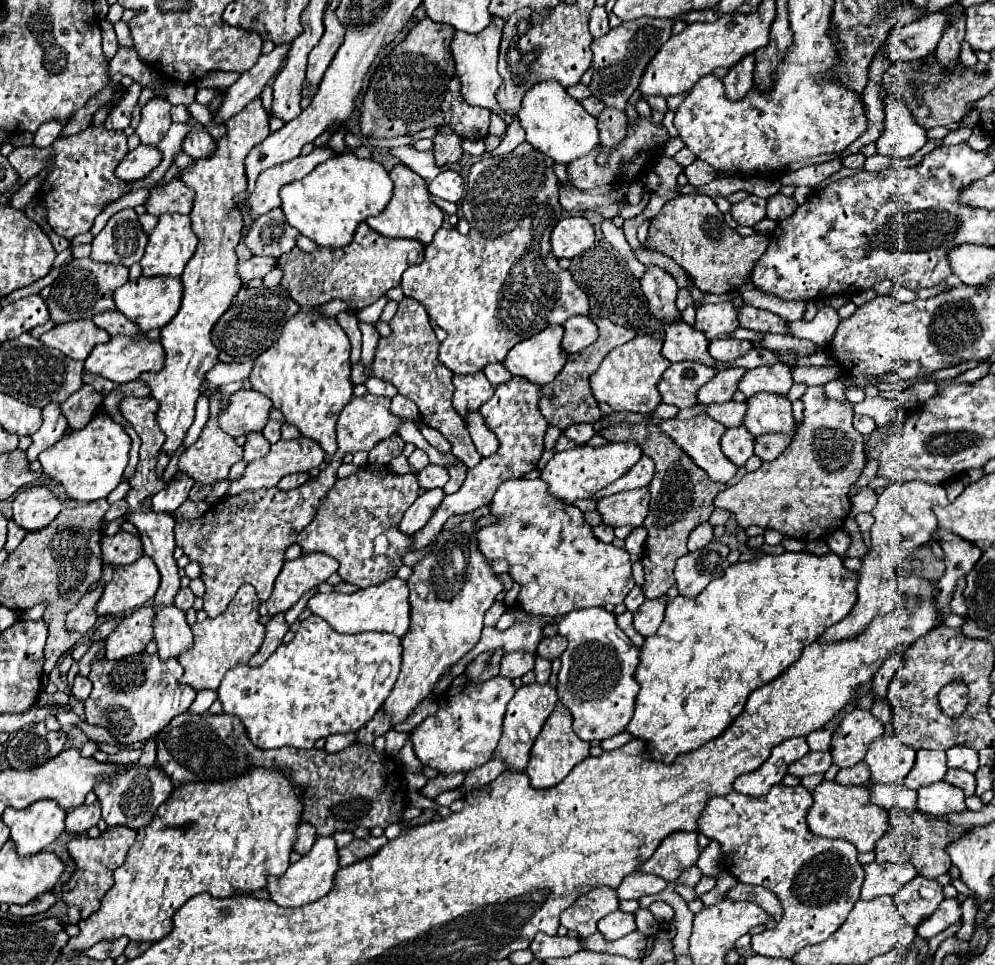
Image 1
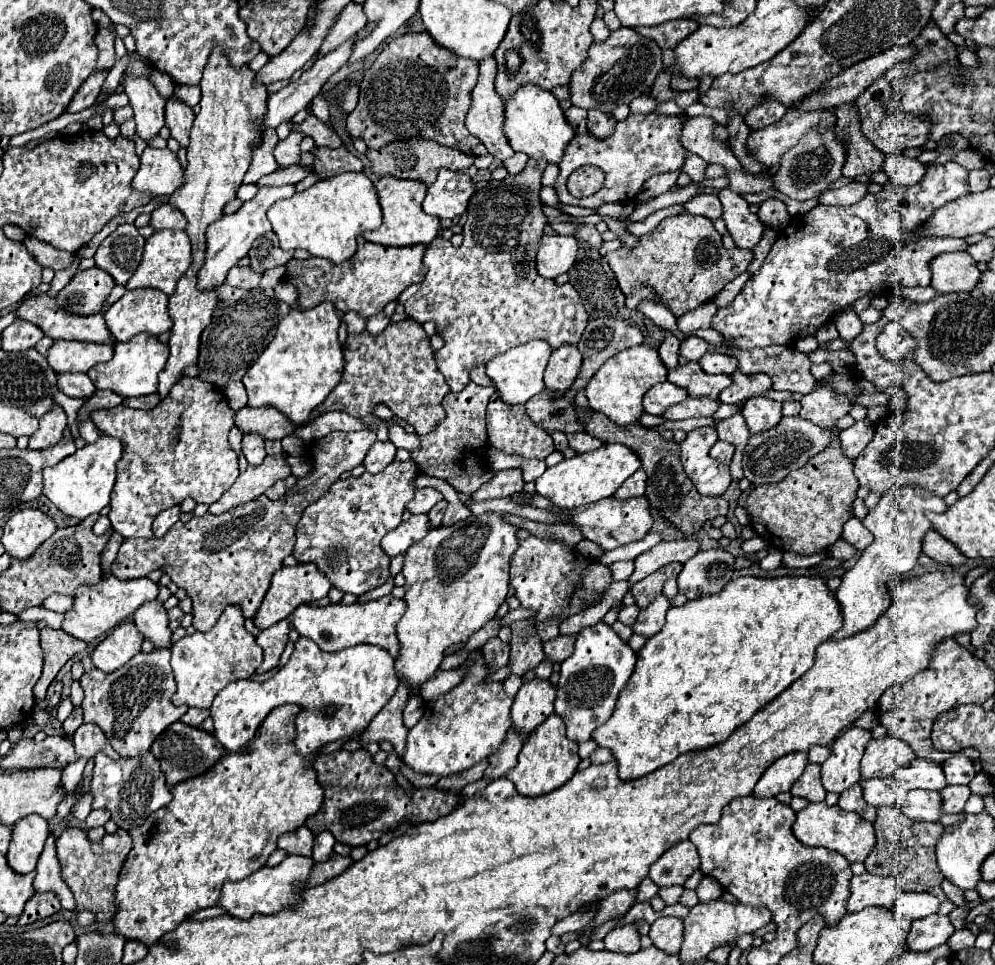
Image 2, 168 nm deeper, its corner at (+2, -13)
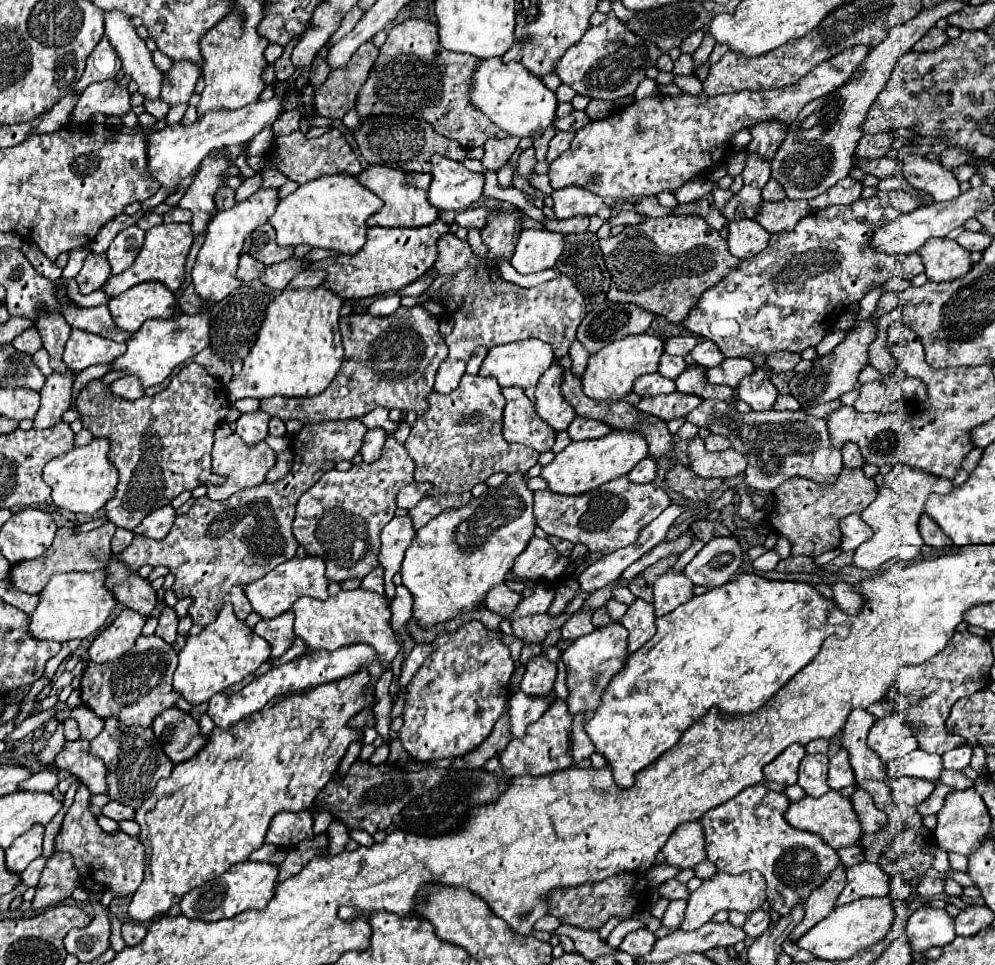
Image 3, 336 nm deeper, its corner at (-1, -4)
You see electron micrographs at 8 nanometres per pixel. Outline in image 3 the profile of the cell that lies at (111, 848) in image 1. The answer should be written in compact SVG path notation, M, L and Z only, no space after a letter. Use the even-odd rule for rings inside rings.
M79 781L79 787L77 787L77 793L75 793L75 799L73 799L73 805L67 809L65 813L65 819L63 819L63 827L55 839L55 851L67 851L73 855L75 859L75 865L79 869L79 875L81 875L81 885L91 893L91 891L113 891L115 897L123 897L123 895L131 895L137 891L137 887L141 885L143 881L143 867L145 867L145 849L141 845L141 841L137 837L129 837L121 831L117 831L115 835L109 835L105 831L101 831L101 827L97 825L97 819L93 817L91 813L91 807L89 807L89 799L91 799L91 791L87 789L87 785L81 785Z

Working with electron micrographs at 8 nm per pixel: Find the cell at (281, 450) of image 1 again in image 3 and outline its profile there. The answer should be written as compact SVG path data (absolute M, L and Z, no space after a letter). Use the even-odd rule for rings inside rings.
M231 433L229 437L217 439L213 443L213 473L223 475L225 483L207 485L207 497L211 501L223 501L241 489L257 487L265 481L265 475L273 465L275 465L275 453L271 451L271 447L265 441L261 441L259 445L247 445L237 433Z

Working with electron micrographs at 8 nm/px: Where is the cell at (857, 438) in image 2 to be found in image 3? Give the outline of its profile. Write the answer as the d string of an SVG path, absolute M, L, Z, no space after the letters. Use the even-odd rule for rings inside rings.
M847 443L845 447L843 447L843 461L845 461L845 467L847 469L857 469L857 467L863 467L863 457L861 457L861 451L857 449L857 445L855 443Z

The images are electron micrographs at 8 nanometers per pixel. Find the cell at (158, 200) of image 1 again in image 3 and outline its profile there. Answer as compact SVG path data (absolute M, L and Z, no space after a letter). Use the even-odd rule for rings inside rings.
M175 207L173 211L165 213L165 223L191 223L191 213L181 209L181 207Z

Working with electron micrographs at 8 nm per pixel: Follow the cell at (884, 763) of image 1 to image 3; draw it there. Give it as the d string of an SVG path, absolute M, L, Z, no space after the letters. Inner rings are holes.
M891 713L871 727L867 745L879 755L881 761L891 761L895 757L907 755L917 747L917 739L913 737L911 727L903 719L901 713Z

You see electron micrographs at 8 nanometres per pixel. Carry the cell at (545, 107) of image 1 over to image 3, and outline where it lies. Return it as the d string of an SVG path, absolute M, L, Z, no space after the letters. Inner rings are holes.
M501 57L481 59L477 69L471 75L471 105L485 113L497 127L515 137L531 137L537 139L541 133L551 127L555 121L557 99L555 93L549 91L541 79L531 75L523 65L511 61L503 63Z

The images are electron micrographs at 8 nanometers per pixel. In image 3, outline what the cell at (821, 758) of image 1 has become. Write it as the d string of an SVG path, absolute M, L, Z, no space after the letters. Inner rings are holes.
M805 755L799 765L797 785L801 785L807 795L821 797L823 793L829 791L827 767L829 767L827 755Z

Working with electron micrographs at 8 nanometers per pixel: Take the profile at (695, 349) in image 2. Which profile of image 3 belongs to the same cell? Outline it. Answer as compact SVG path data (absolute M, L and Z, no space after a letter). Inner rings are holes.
M685 335L685 337L671 337L665 343L665 353L669 355L679 355L679 357L687 357L689 351L695 347L699 339L693 335Z

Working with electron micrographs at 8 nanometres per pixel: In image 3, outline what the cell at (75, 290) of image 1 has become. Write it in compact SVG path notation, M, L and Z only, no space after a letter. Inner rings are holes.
M87 253L85 263L77 273L75 281L79 285L79 291L87 295L91 291L101 289L109 277L111 277L111 267L105 259L105 253Z

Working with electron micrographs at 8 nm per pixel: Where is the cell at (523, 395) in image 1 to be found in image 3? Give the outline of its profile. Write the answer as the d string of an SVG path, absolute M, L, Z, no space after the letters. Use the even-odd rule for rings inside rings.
M505 387L503 397L507 399L503 437L509 443L523 443L537 451L551 451L555 443L555 431L537 417L533 403L527 399L523 389Z

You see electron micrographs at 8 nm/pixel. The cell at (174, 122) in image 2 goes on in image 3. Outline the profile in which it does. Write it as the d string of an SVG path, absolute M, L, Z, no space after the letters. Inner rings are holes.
M173 61L171 69L163 75L163 93L161 99L167 101L171 107L189 103L193 95L195 83L201 77L201 67L193 61Z

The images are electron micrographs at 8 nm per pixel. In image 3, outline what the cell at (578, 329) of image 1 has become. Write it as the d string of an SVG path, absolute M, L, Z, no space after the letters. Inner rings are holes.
M551 365L541 375L535 389L535 411L557 433L567 431L571 421L577 417L575 409L561 397L561 377L563 369L559 365Z

